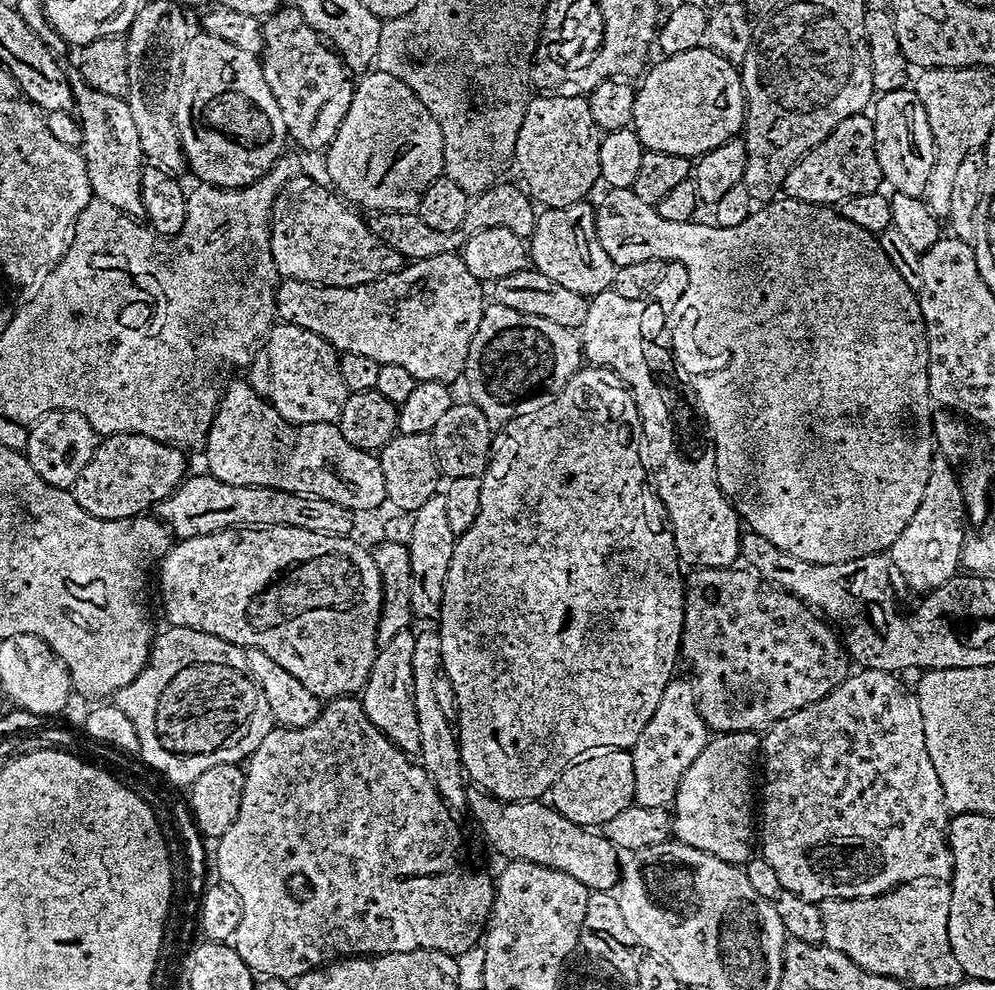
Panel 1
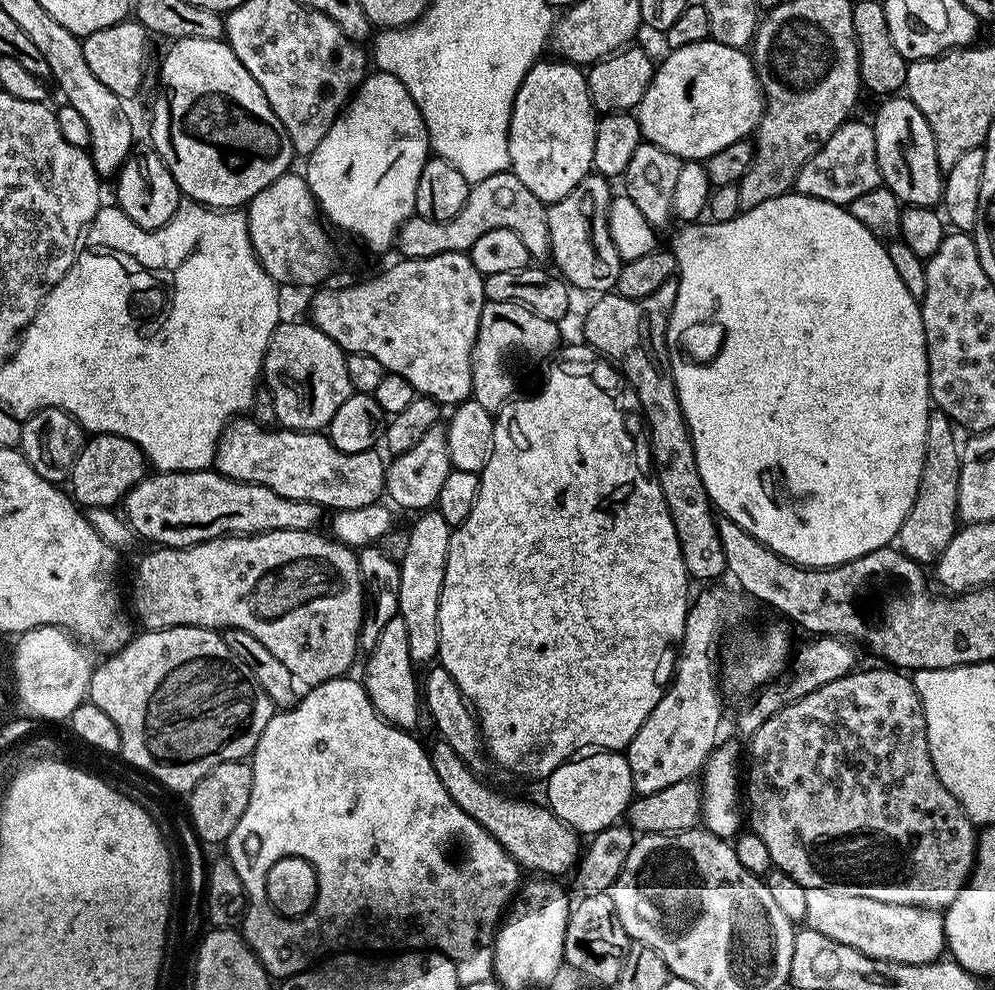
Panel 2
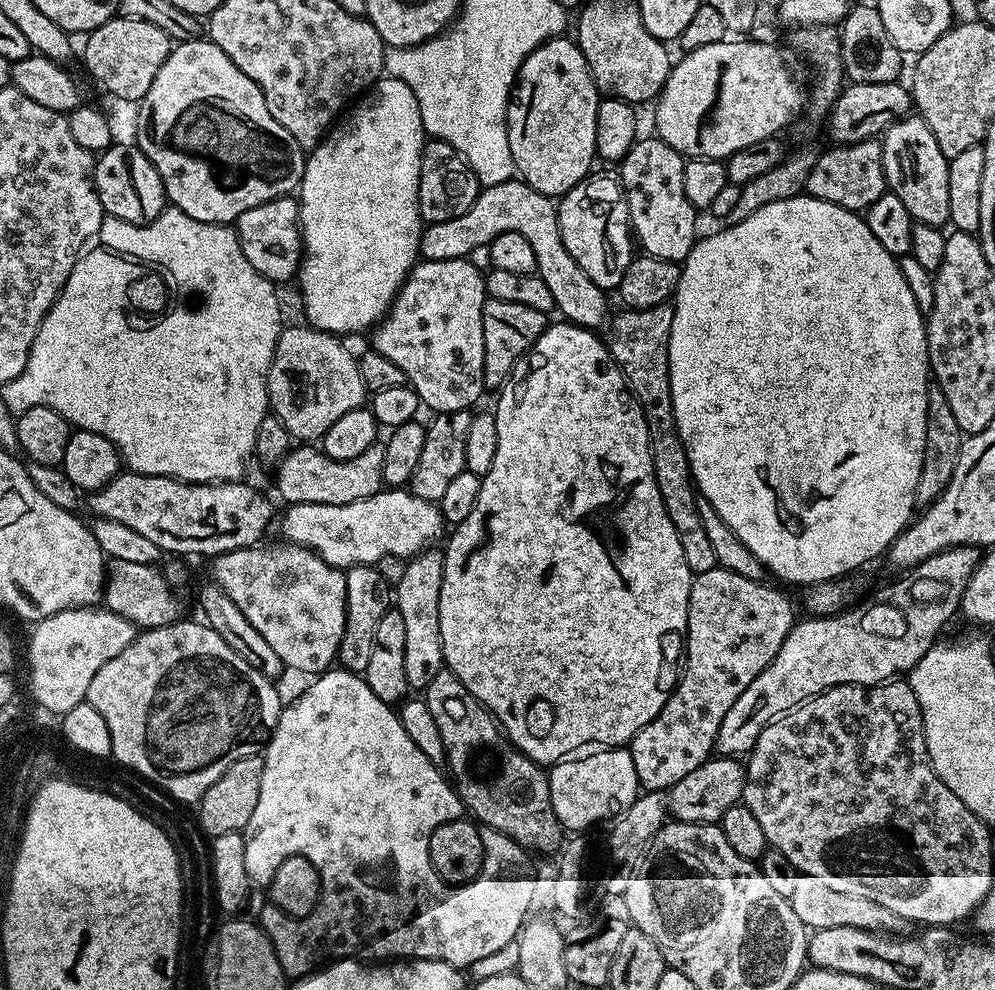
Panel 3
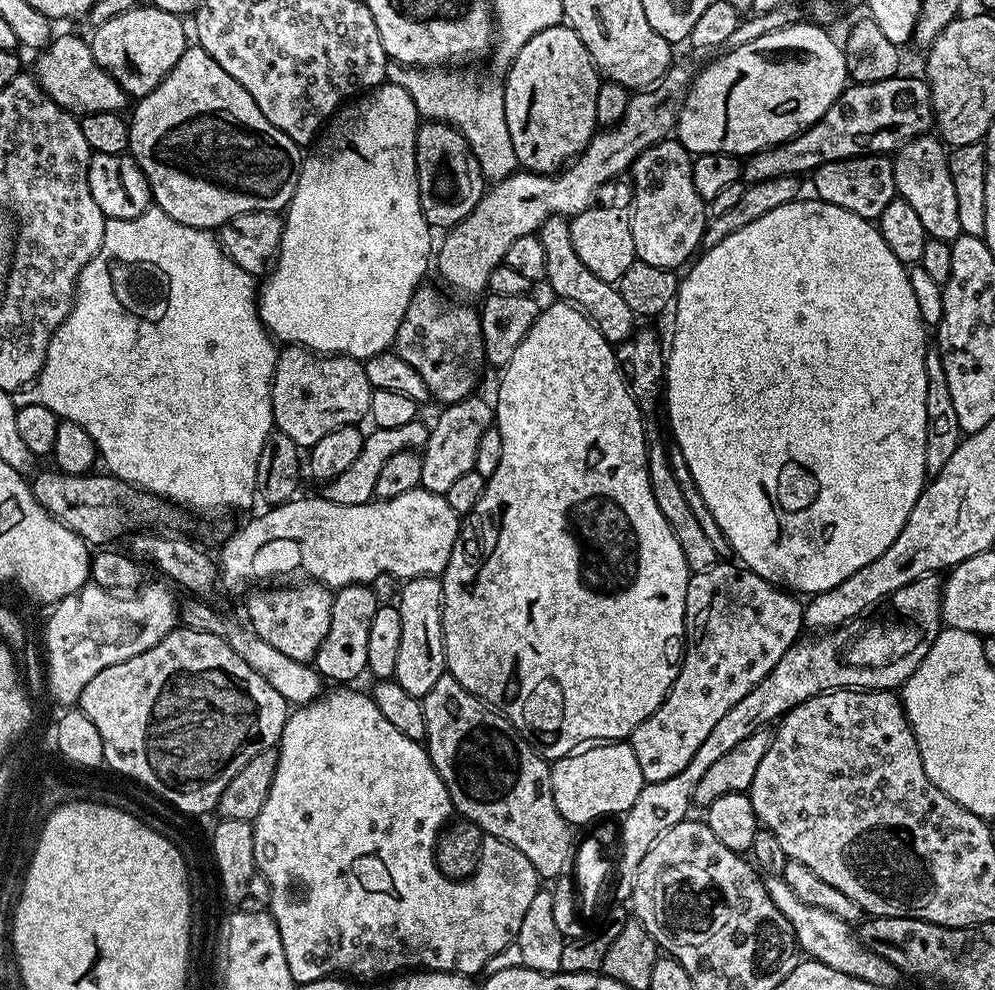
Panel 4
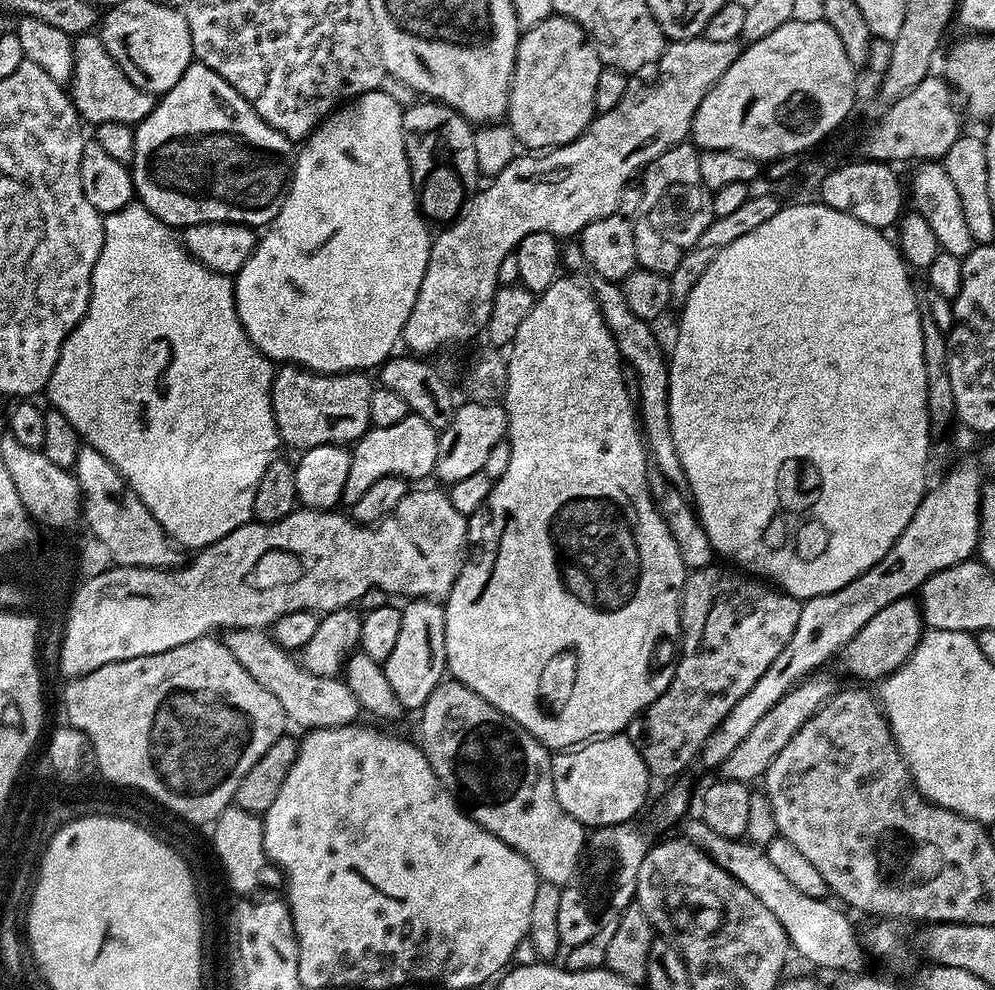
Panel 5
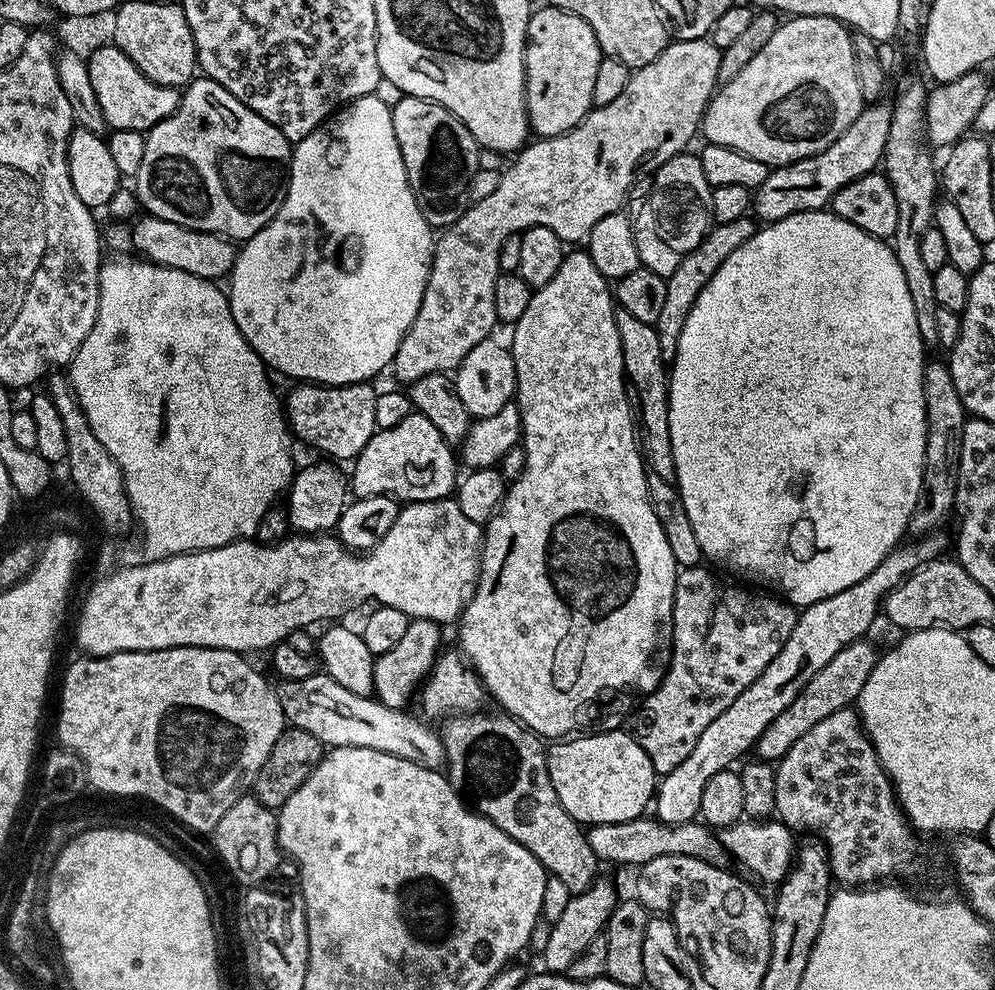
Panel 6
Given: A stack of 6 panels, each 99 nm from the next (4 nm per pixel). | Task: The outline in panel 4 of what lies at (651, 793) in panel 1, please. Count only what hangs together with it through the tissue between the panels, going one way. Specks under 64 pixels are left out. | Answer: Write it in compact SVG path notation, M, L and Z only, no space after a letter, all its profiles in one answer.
M717 562L710 570L693 572L688 577L686 647L679 661L680 672L662 706L637 726L630 737L634 758L638 758L638 770L642 770L642 778L647 783L666 782L666 778L674 778L674 774L686 770L698 746L702 746L710 730L714 730L714 725L732 707L738 706L738 702L742 702L770 670L774 670L778 658L786 654L788 647L801 639L800 627L806 624L804 604L796 601L797 597L791 591L763 580L749 568L728 563L732 562Z

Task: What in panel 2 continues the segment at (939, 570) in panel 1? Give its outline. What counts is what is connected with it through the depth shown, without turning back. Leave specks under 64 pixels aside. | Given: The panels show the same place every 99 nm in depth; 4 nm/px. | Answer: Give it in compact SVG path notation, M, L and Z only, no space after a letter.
M939 410L928 413L926 422L926 454L922 466L922 478L914 506L906 514L898 537L898 547L904 555L909 556L921 566L931 565L954 538L958 527L958 486L960 485L961 445L956 445L957 429L948 415Z

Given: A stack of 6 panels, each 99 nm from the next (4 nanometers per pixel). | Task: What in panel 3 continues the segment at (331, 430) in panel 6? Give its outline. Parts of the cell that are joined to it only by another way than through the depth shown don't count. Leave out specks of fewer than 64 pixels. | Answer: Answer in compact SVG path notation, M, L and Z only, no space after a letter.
M311 326L285 327L268 371L268 406L296 442L316 442L350 410L361 407L366 389L357 357L339 335Z

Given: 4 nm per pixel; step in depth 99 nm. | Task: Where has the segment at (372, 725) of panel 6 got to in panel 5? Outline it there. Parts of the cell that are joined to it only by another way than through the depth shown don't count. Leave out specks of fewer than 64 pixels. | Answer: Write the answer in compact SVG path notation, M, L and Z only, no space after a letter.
M233 628L225 631L222 642L238 658L244 670L260 686L278 698L285 717L301 729L336 728L338 725L355 723L362 709L353 692L343 679L333 676L310 674L299 663L289 649L281 648L267 631L259 628Z

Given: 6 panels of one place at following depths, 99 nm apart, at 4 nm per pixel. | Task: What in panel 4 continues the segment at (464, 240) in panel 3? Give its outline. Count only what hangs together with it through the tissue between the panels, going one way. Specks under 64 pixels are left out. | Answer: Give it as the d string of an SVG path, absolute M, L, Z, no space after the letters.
M552 216L540 227L538 235L542 248L546 250L544 280L552 287L552 292L556 295L553 297L576 305L600 331L602 338L606 338L608 344L619 346L629 340L632 333L637 331L637 316L630 310L630 306L626 306L619 287L613 281L598 278L598 274L590 271L586 262L578 258L578 253L574 251L574 238L570 238L569 221L562 216Z

